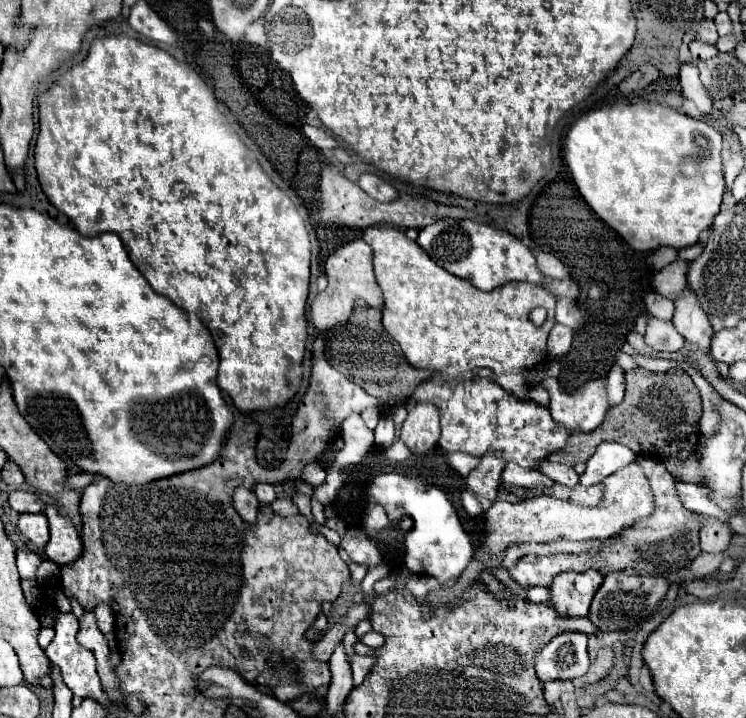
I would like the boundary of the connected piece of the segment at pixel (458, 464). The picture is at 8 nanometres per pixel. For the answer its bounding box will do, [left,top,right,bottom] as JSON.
[448,453,480,477]

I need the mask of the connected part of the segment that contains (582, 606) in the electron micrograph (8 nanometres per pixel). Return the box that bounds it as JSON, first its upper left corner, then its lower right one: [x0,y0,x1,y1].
[550,571,604,617]

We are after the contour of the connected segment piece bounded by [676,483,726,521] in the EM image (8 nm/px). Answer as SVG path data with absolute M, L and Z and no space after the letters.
M676 483L676 489L678 489L682 505L688 511L712 515L720 521L726 521L726 513L720 513L716 503L712 503L712 499L708 497L708 489L702 489L700 485L694 485L694 483Z

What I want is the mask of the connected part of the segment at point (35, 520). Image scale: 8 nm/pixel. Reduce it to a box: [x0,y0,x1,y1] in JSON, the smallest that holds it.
[18,513,50,549]

